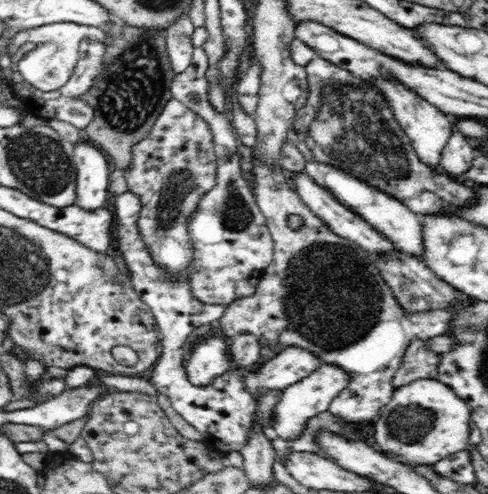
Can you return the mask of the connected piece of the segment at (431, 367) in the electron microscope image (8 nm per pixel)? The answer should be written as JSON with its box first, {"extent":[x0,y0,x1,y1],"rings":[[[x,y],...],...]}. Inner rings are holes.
{"extent":[393,340,440,389],"rings":[[[412,340],[394,373],[393,386],[398,389],[418,379],[438,379],[438,363],[440,354],[426,350],[424,340]]]}

